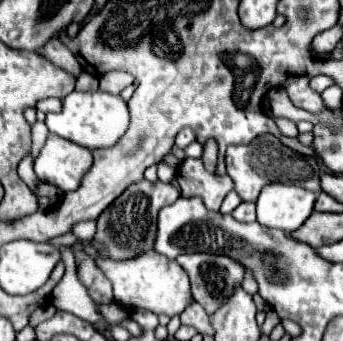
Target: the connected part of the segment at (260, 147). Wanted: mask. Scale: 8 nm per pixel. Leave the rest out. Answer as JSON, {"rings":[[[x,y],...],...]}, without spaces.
{"rings":[[[260,134],[250,144],[244,146],[228,146],[226,150],[226,172],[234,180],[234,190],[242,200],[256,202],[260,190],[266,184],[282,182],[282,184],[300,184],[310,192],[320,192],[320,160],[316,156],[300,156],[288,146],[284,146],[272,134]]]}

